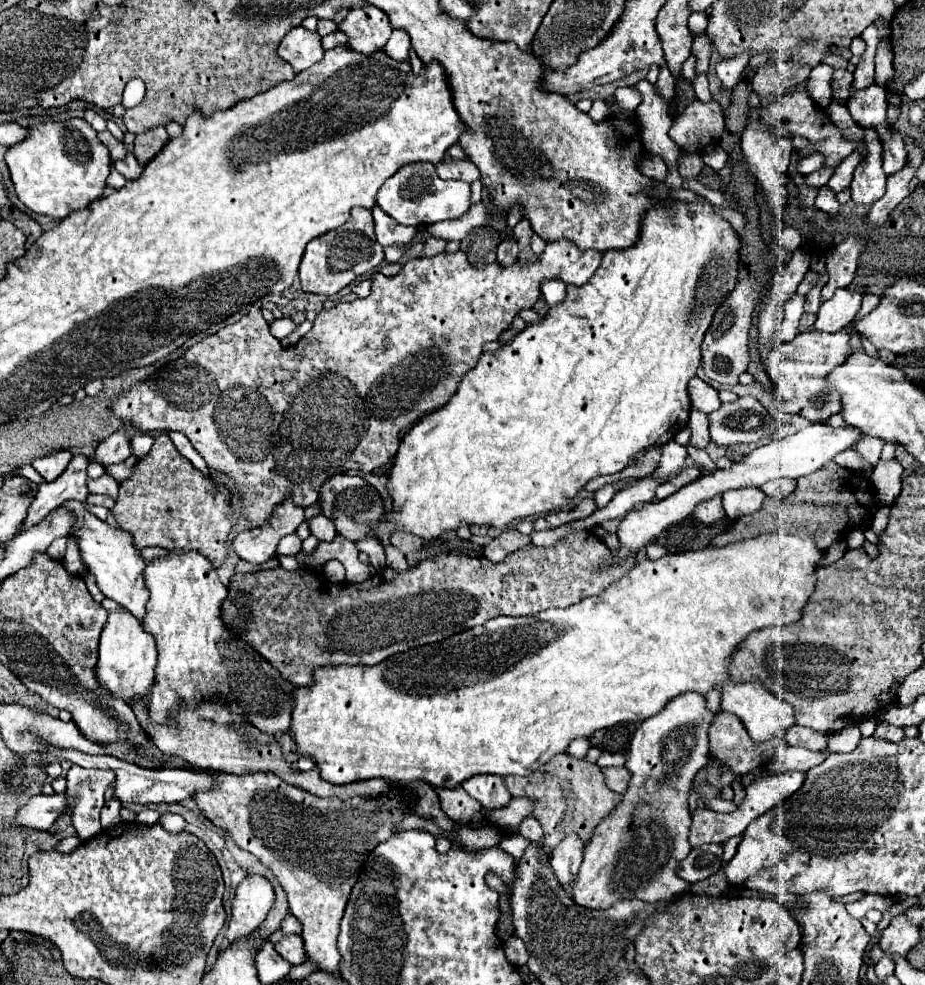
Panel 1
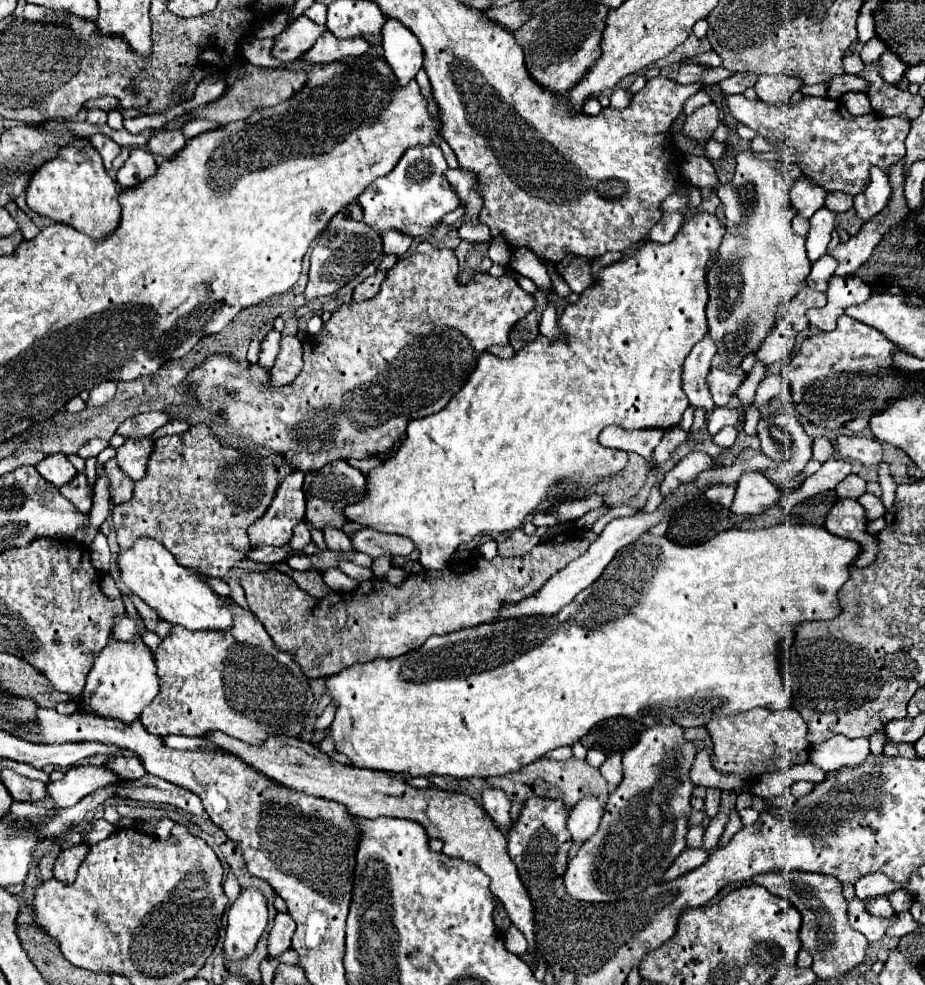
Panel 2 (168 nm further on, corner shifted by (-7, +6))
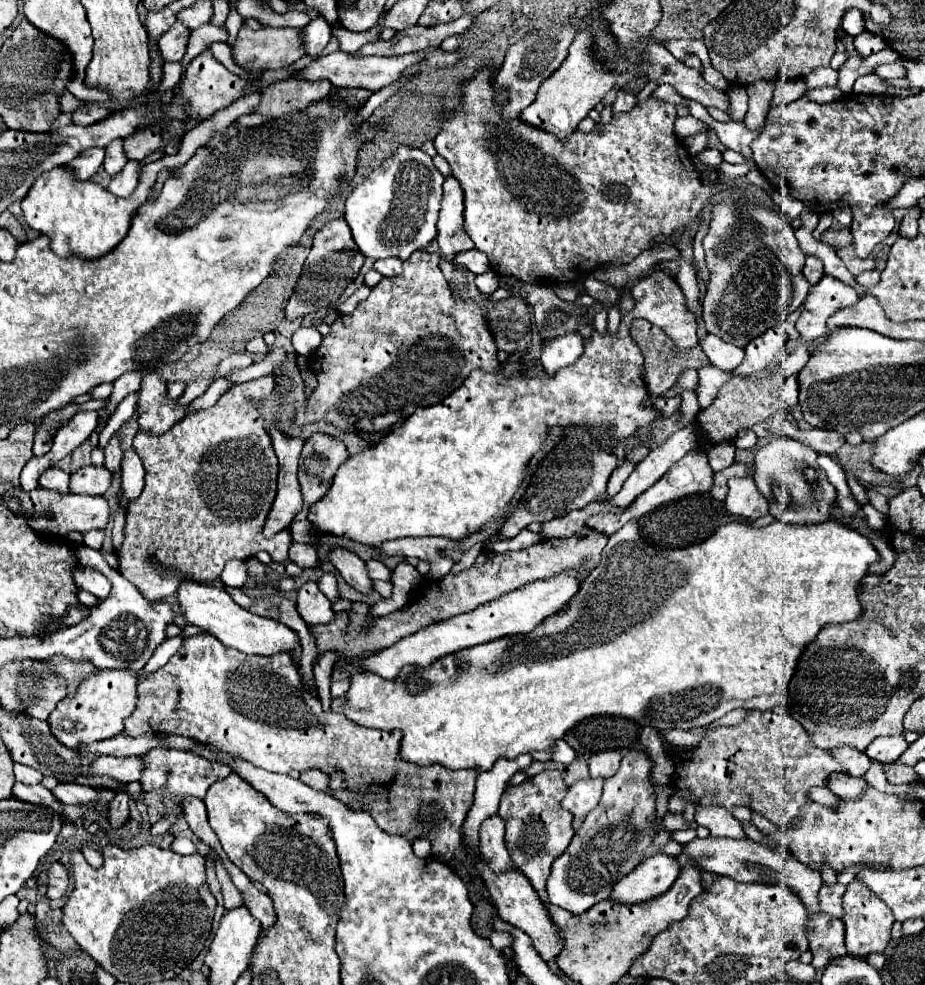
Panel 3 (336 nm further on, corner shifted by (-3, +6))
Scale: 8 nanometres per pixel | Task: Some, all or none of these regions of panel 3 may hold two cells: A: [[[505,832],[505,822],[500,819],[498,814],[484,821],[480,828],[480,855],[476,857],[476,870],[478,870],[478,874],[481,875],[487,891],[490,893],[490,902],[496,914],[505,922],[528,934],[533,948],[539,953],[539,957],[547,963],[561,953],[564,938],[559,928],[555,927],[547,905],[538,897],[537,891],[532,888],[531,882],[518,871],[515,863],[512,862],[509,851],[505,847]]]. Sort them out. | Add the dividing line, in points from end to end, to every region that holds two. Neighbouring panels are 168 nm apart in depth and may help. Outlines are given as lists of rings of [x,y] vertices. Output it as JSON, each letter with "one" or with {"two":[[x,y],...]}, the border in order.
{"A":{"two":[[479,855],[495,873],[502,873],[507,870],[517,871]]}}

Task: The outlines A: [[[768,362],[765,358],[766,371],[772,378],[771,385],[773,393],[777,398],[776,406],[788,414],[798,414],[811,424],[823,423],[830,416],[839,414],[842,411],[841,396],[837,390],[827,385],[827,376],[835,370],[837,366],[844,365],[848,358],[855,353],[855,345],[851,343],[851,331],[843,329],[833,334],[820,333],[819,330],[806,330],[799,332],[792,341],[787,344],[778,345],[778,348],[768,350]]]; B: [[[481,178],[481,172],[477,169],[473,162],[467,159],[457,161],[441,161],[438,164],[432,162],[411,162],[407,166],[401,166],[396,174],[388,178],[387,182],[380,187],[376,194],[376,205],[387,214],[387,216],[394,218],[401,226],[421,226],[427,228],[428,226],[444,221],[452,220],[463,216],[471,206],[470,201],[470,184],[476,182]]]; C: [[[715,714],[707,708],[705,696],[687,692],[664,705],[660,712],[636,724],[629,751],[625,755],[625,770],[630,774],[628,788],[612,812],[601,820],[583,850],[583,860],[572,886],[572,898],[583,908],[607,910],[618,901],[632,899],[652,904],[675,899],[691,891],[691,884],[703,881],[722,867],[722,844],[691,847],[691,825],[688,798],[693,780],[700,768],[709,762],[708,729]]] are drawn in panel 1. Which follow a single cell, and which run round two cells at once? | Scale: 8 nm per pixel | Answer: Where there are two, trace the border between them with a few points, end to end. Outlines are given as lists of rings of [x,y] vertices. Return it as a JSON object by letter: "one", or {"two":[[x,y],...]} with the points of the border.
{"A":"one","B":{"two":[[435,165],[437,175],[441,179],[457,179],[469,185]]},"C":{"two":[[691,847],[675,871],[690,884]]}}

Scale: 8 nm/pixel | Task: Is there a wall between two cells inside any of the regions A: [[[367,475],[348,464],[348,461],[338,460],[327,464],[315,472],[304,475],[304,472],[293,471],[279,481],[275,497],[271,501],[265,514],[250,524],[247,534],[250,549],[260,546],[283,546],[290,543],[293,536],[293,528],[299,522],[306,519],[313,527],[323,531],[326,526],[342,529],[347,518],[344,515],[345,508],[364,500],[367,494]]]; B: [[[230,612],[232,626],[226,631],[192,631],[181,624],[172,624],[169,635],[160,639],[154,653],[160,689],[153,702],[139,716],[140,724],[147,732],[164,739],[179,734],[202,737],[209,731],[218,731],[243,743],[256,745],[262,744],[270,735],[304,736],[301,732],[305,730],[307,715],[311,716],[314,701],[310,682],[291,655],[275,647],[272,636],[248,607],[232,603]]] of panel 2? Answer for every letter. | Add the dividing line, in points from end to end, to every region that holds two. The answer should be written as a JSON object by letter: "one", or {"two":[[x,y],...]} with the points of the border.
{"A":{"two":[[304,475],[302,489],[305,497],[305,518]]},"B":"one"}

